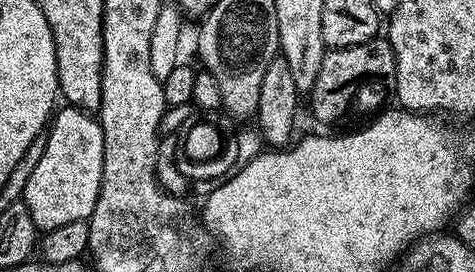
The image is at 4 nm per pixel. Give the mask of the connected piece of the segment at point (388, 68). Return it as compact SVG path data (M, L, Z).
M379 35L359 45L347 49L330 49L320 63L320 73L308 94L310 109L322 125L338 121L354 105L354 100L362 93L365 85L371 85L374 93L382 97L389 94L396 83L396 55L389 40Z

